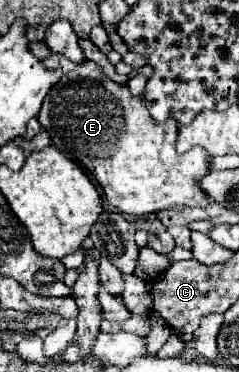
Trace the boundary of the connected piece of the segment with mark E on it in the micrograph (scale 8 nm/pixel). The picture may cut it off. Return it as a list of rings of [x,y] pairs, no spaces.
[[[51,53],[41,63],[51,69],[71,67],[73,79],[63,79],[53,87],[53,91],[49,91],[37,119],[41,127],[51,135],[53,145],[61,153],[65,153],[69,159],[81,163],[95,177],[95,181],[101,185],[105,193],[105,199],[113,207],[129,215],[147,215],[147,213],[157,213],[161,209],[171,209],[171,207],[205,207],[207,205],[207,197],[197,187],[197,179],[209,173],[209,155],[197,146],[183,155],[175,151],[177,127],[179,127],[175,119],[167,119],[167,123],[157,123],[151,117],[149,109],[141,103],[141,99],[131,97],[127,85],[119,85],[107,79],[101,67],[93,61],[73,63],[61,53]]]

